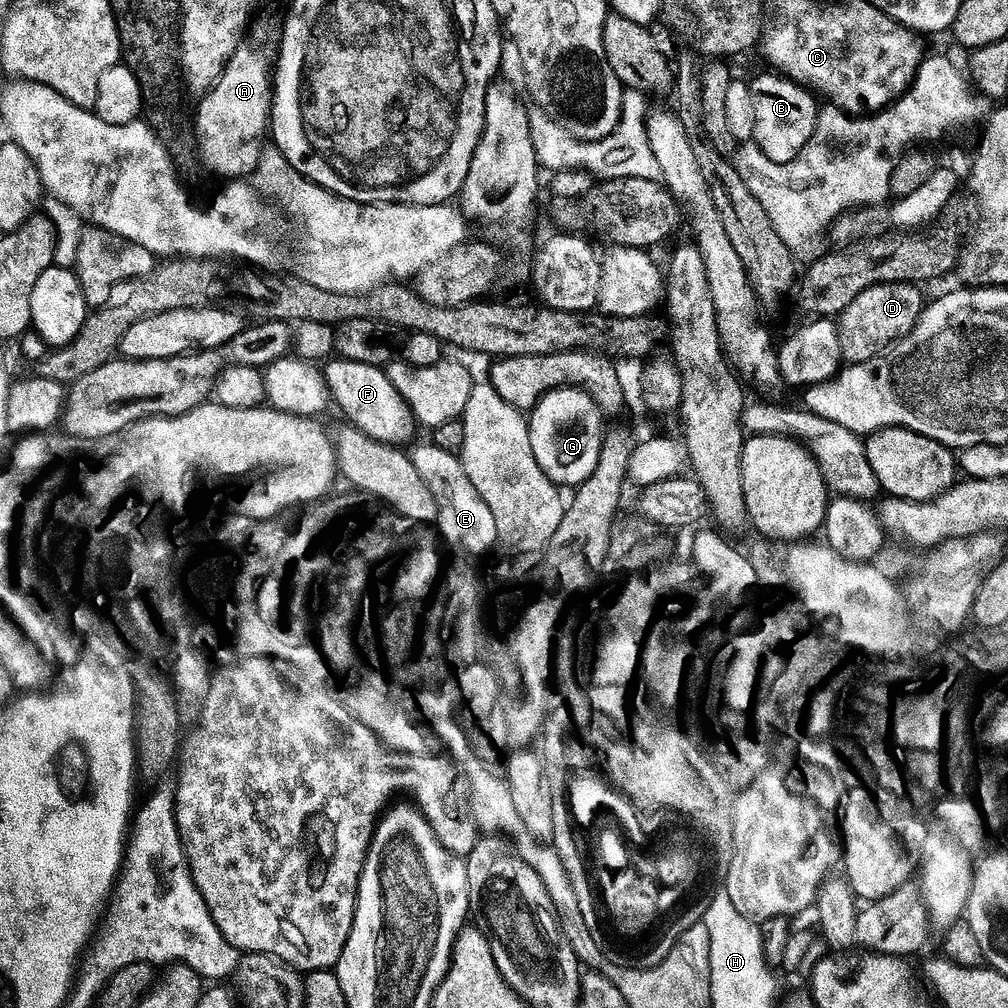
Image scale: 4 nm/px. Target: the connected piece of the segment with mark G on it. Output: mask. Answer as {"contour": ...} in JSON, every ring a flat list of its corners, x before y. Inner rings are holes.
{"contour":[[556,388,540,397,530,413,528,426,533,457,547,479,569,490,579,488,590,479,594,470,598,470,602,454,606,431,604,420,605,413,601,412,592,395,580,388]]}

